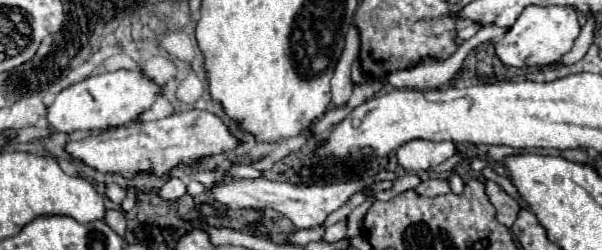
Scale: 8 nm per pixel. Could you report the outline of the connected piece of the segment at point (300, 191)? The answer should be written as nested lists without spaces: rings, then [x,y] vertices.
[[[380,169],[372,177],[362,177],[362,179],[354,179],[354,181],[346,181],[346,183],[298,187],[298,185],[282,183],[282,181],[268,181],[264,177],[260,177],[260,179],[236,179],[232,175],[224,175],[224,179],[216,181],[212,187],[208,187],[206,193],[216,203],[220,203],[228,209],[266,209],[266,207],[270,207],[270,209],[286,215],[298,229],[312,229],[312,227],[320,227],[332,211],[346,205],[354,193],[360,193],[378,181],[396,181],[396,179],[398,179],[398,175],[394,171]]]

